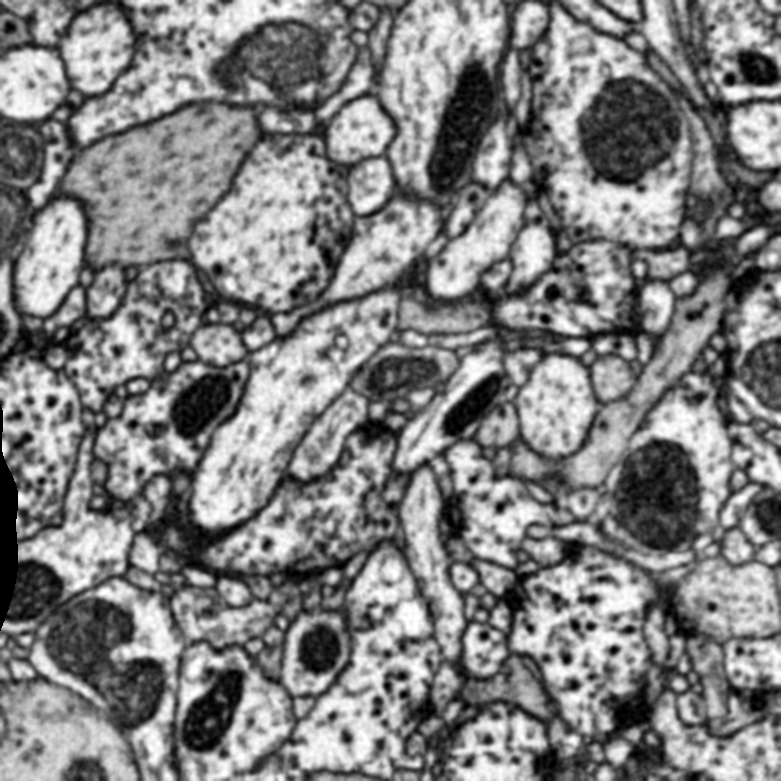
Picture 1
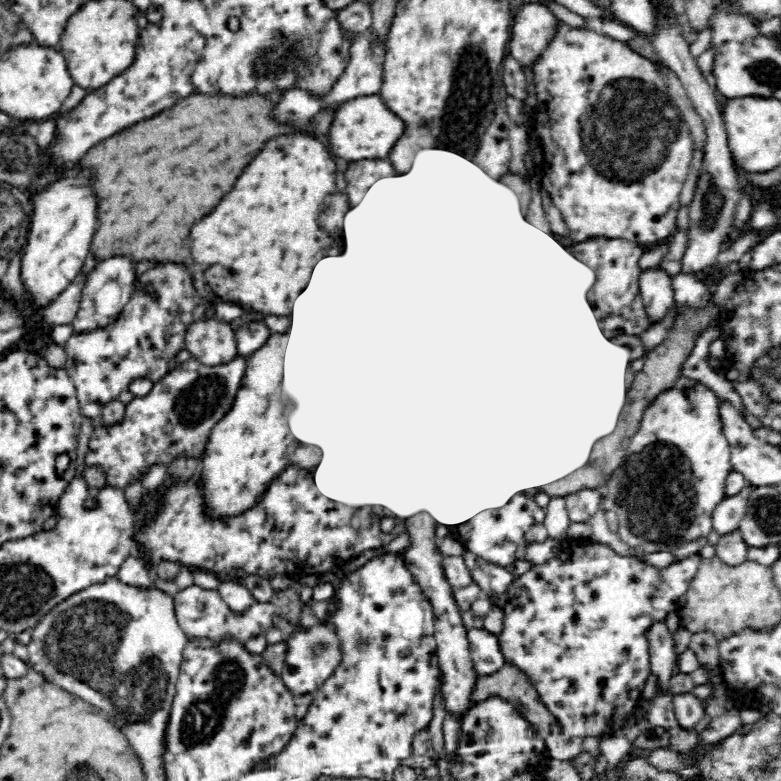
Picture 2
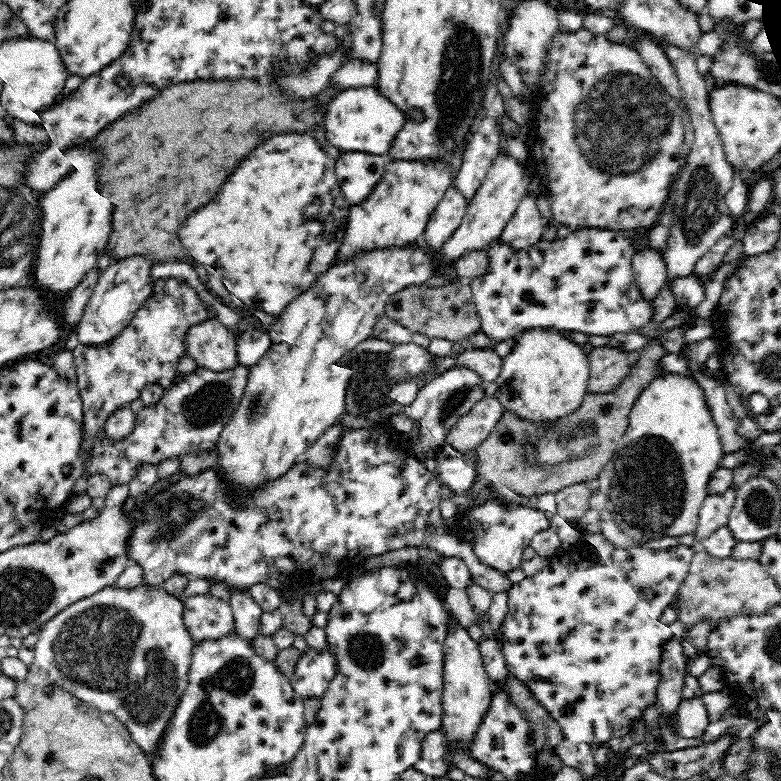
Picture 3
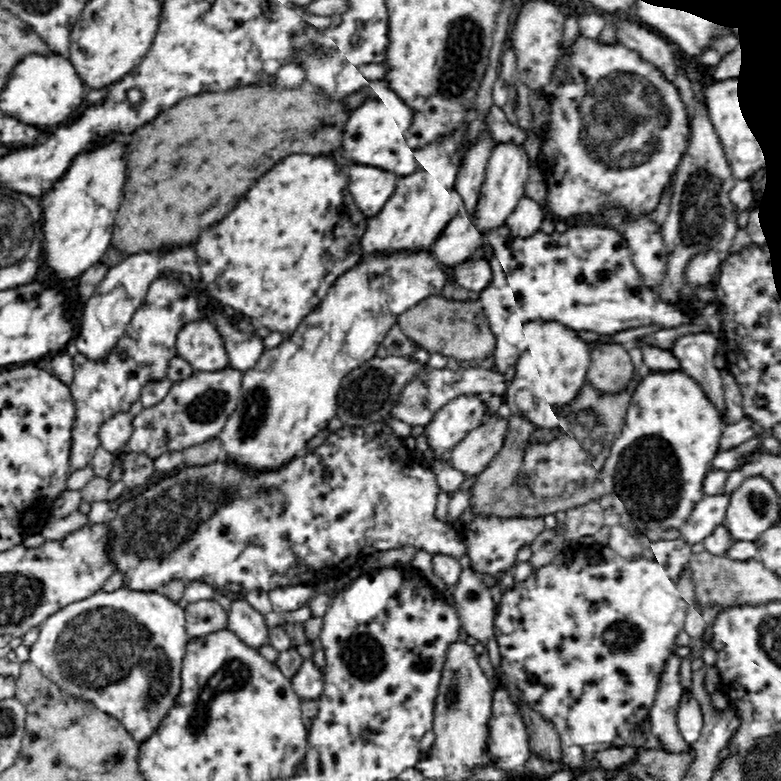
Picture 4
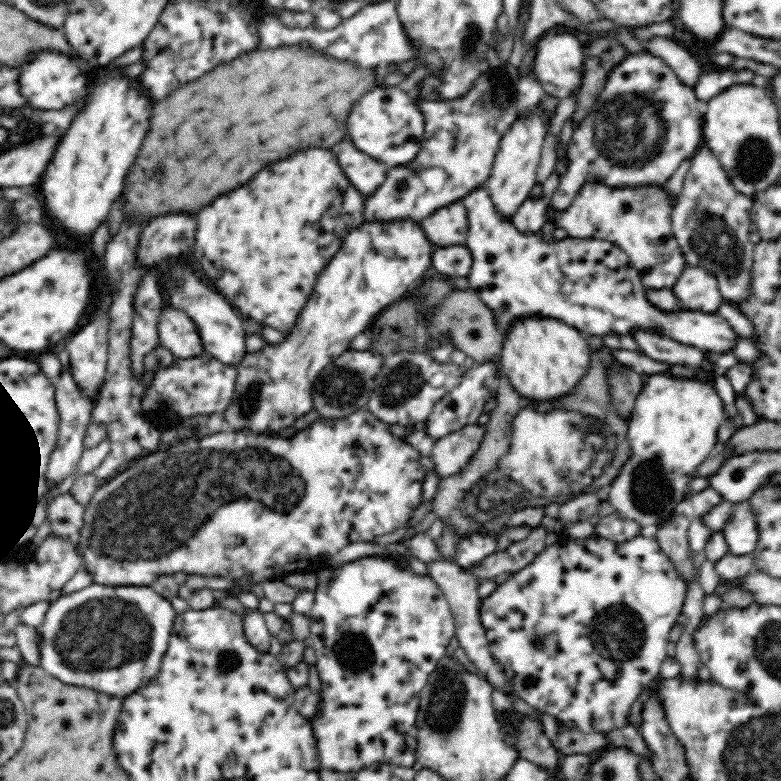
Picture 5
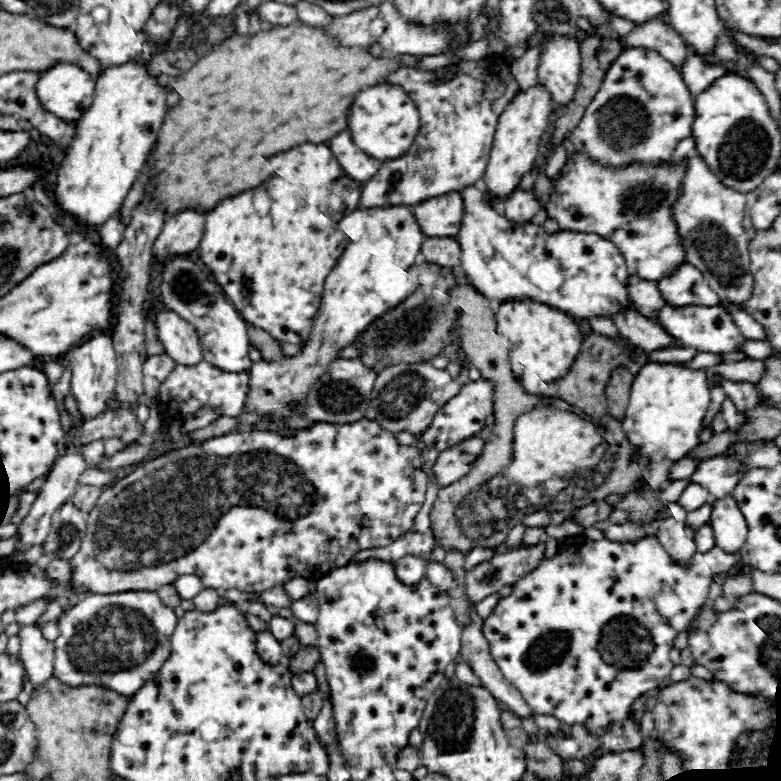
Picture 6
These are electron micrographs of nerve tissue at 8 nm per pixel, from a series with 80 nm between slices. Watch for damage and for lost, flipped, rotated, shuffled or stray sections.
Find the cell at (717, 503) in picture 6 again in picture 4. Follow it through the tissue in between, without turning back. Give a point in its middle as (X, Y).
(756, 507)

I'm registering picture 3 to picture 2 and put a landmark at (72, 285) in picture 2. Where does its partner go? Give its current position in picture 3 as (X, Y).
(80, 292)

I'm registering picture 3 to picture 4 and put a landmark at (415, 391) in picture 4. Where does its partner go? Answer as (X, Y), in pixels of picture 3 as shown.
(401, 374)

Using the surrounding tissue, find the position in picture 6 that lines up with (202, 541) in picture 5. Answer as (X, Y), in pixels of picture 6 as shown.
(209, 548)

